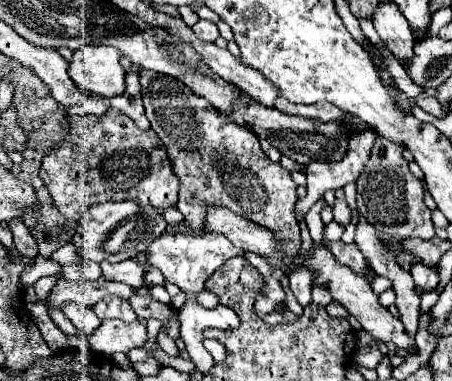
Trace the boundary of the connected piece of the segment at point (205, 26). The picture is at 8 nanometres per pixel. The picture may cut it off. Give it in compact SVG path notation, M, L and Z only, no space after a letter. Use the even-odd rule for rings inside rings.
M199 20L195 26L193 26L193 32L195 36L201 40L201 42L215 42L219 38L219 30L213 22L209 20Z

